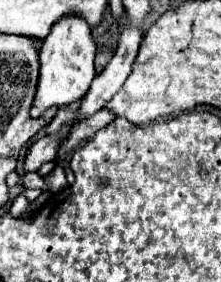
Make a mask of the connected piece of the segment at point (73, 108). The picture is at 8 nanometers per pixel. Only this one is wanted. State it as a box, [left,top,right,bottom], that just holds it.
[46,97,84,135]

